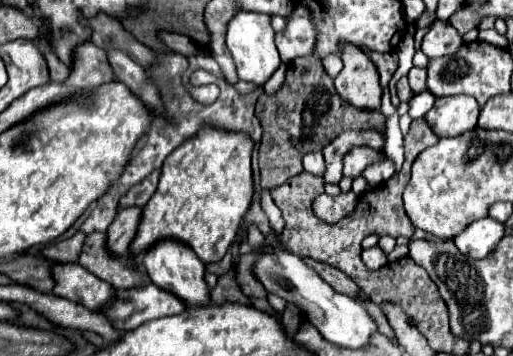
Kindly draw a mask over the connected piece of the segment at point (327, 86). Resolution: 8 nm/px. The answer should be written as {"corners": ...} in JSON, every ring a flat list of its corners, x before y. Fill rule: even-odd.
{"corners":[[301,58,289,64,285,82,275,94,261,94,257,100,257,116,263,120,263,142,259,146,259,170,261,186,273,190,281,186,287,178,303,170,301,158,309,152,321,150,335,136,345,130,383,130,383,114,379,110,359,110,343,100,339,100,333,80,325,74,315,58],[275,142,275,144,273,144]]}

